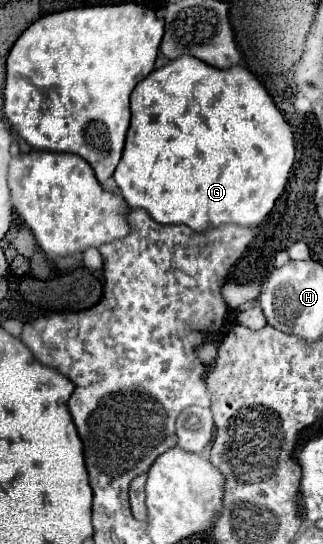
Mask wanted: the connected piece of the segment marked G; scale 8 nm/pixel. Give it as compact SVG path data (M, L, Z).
M180 56L168 62L166 66L150 72L140 84L136 84L130 100L132 100L132 122L128 128L128 138L126 138L122 160L118 164L118 170L114 172L114 180L130 208L146 210L160 224L186 224L194 232L204 232L220 224L240 224L240 226L250 226L250 228L262 224L262 220L274 208L274 202L278 200L278 196L282 194L286 186L290 168L294 164L294 140L292 140L292 130L288 122L284 120L282 112L276 108L274 100L270 98L262 82L248 68L236 66L236 68L218 70L218 68L204 64L202 60L196 60L194 56Z

